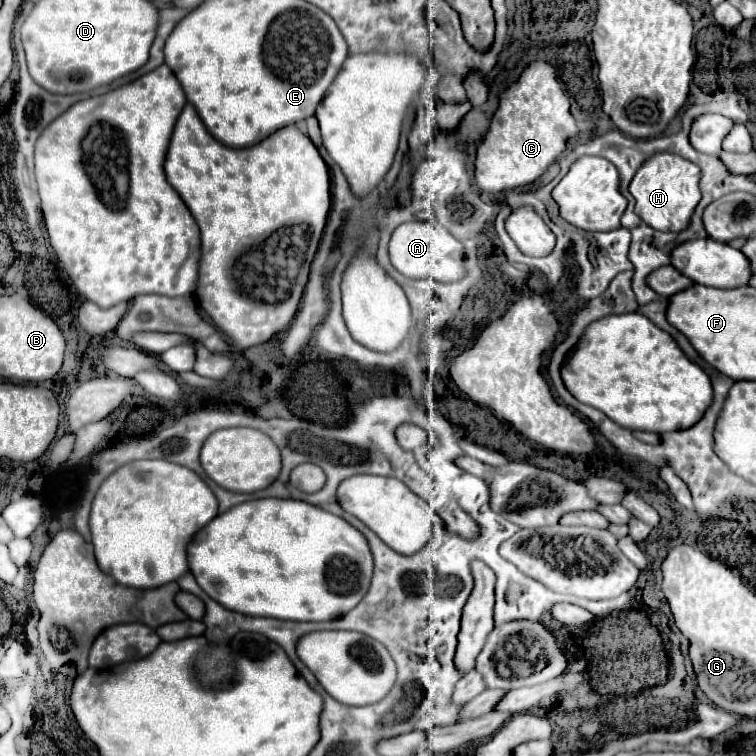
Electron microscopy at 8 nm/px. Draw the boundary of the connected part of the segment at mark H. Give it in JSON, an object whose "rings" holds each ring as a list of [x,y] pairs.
{"rings":[[[660,151],[642,163],[642,167],[634,173],[630,181],[628,191],[636,199],[636,215],[644,223],[658,231],[680,231],[688,227],[694,207],[700,201],[698,181],[700,169],[692,161],[676,153]]]}

